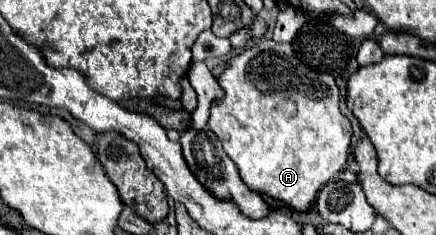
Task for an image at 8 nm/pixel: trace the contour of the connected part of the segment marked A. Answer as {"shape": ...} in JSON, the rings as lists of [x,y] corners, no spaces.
{"shape":[[[262,39],[242,55],[232,57],[218,83],[226,95],[212,103],[208,127],[222,141],[226,155],[236,163],[242,181],[256,193],[284,201],[296,211],[308,211],[318,191],[344,169],[350,153],[352,127],[340,111],[340,89],[334,77],[306,67],[296,59],[290,43]]]}

